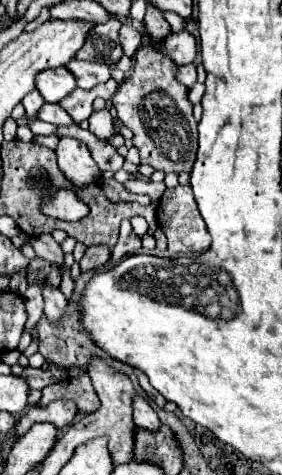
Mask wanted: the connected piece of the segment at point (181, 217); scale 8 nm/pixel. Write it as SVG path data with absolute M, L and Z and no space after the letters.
M176 186L174 190L166 190L158 202L158 210L156 210L156 218L158 224L164 228L164 234L168 238L168 254L176 256L176 254L204 254L210 248L210 234L204 226L204 220L198 212L198 204L194 200L192 188L190 186Z

